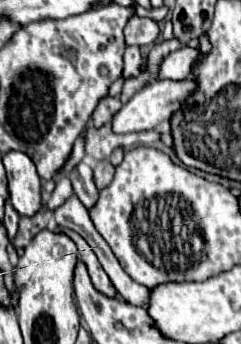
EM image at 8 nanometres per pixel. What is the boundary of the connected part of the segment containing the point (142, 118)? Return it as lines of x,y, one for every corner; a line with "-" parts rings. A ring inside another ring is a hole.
155,79
149,85
141,87
111,119
111,129
113,133
133,133
133,131
147,131
155,129
161,121
169,121
171,115
179,109
179,105
197,89
195,81
185,79
185,81
161,81

